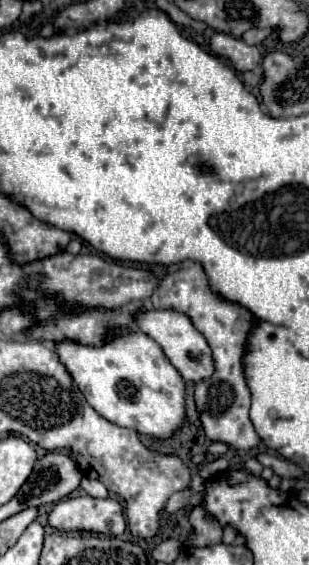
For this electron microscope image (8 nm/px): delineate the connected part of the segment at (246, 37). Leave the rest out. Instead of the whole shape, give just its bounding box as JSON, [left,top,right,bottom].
[241,29,271,45]

